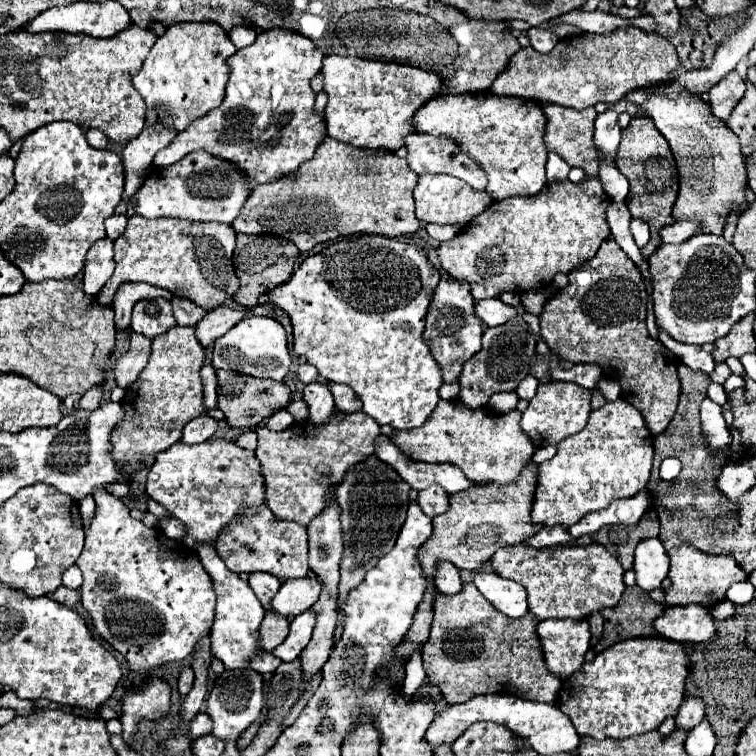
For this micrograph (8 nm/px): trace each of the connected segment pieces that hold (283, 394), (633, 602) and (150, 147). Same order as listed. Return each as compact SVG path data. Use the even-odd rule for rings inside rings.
M217 370L217 392L217 408L225 414L229 426L235 428L255 428L263 418L285 408L291 400L291 390L283 382L251 378L229 370Z
M627 588L617 606L601 612L605 618L605 630L599 644L593 648L595 654L603 652L605 648L611 648L619 640L641 636L659 638L653 628L653 622L661 616L661 612L661 604L655 604L641 588Z
M167 124L145 126L141 134L127 142L123 150L123 166L127 172L143 172L161 148L167 148L177 138L177 130Z

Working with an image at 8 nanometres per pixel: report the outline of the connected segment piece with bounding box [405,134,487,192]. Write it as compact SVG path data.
M411 134L405 138L409 150L407 162L409 168L421 174L449 174L465 180L473 190L485 192L487 176L477 162L469 160L457 144L449 138L429 136L429 134Z

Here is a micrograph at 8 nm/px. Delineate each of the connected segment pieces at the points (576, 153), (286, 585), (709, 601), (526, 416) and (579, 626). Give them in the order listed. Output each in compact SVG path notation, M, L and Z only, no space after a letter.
M539 102L541 110L545 112L547 124L545 124L545 144L549 152L557 152L569 166L579 166L583 168L589 176L597 176L599 172L599 154L597 148L593 146L593 122L597 118L595 108L585 108L585 110L575 110L575 108L565 108L565 106L555 106L549 102Z
M319 576L287 580L281 584L279 592L275 594L275 598L271 602L271 610L279 612L283 616L297 616L303 610L311 608L317 602L319 594L321 594Z
M681 544L677 548L671 548L667 554L671 558L671 568L669 568L671 586L665 590L665 602L669 606L703 604L705 608L711 608L713 604L725 598L725 592L731 584L749 578L749 574L729 554L699 552L699 548L693 548L693 544Z
M547 382L539 384L537 394L529 402L529 408L521 416L521 428L531 438L535 448L543 448L549 444L559 444L563 438L577 434L585 428L589 418L589 402L591 402L593 390L581 388L573 382Z
M543 620L537 624L545 664L559 680L569 680L583 666L589 646L585 620Z

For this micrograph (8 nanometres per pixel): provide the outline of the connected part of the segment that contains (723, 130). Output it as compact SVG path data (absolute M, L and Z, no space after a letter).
M651 88L629 92L627 98L637 104L649 118L653 118L657 130L667 138L679 172L679 196L673 208L675 222L697 220L701 234L711 232L723 236L727 218L737 208L747 208L747 172L745 158L739 152L739 138L725 126L723 120L715 118L711 106L699 96L683 92L679 98L669 100L665 96L651 94Z

